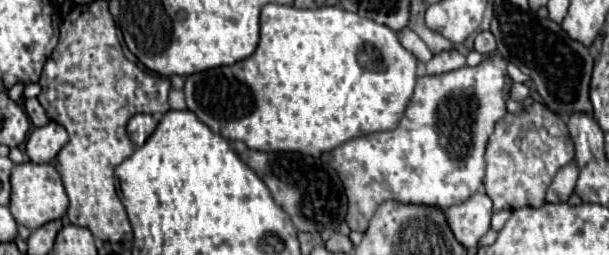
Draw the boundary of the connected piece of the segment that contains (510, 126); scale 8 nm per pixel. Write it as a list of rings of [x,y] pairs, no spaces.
[[[533,102],[519,114],[507,112],[489,136],[485,162],[485,192],[493,200],[493,212],[517,210],[523,206],[539,208],[555,172],[569,164],[569,146],[573,140],[565,122],[547,110],[541,102]]]

